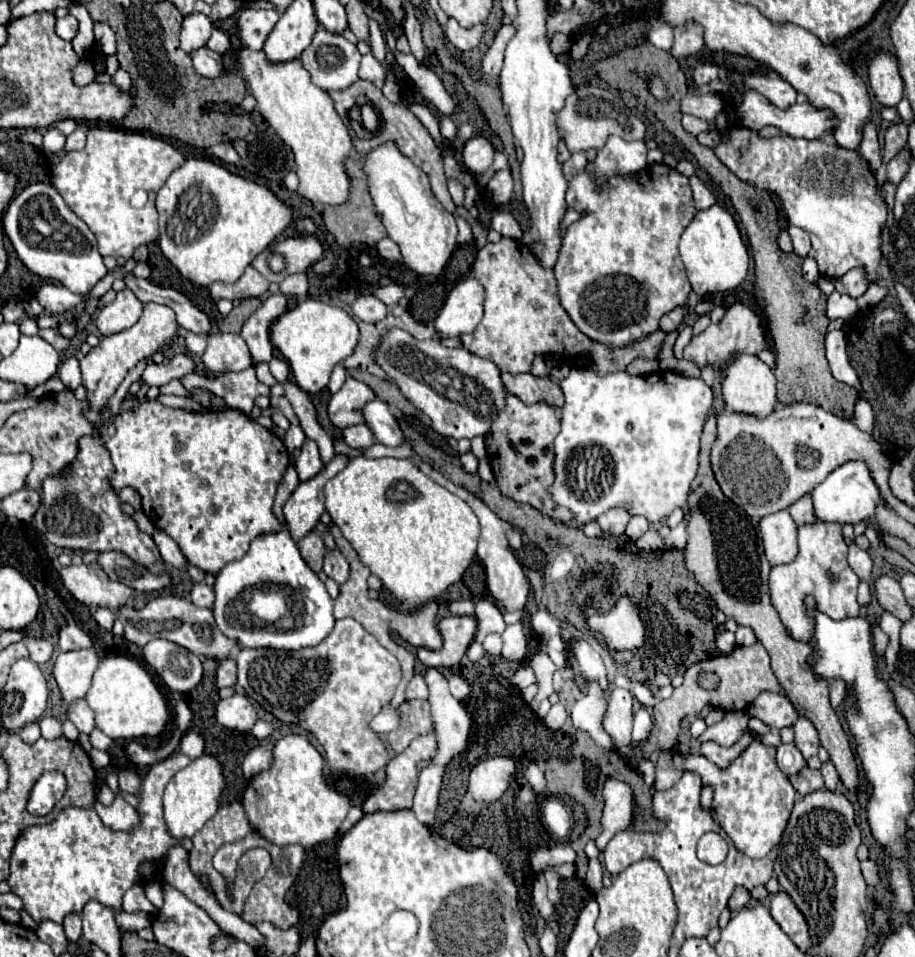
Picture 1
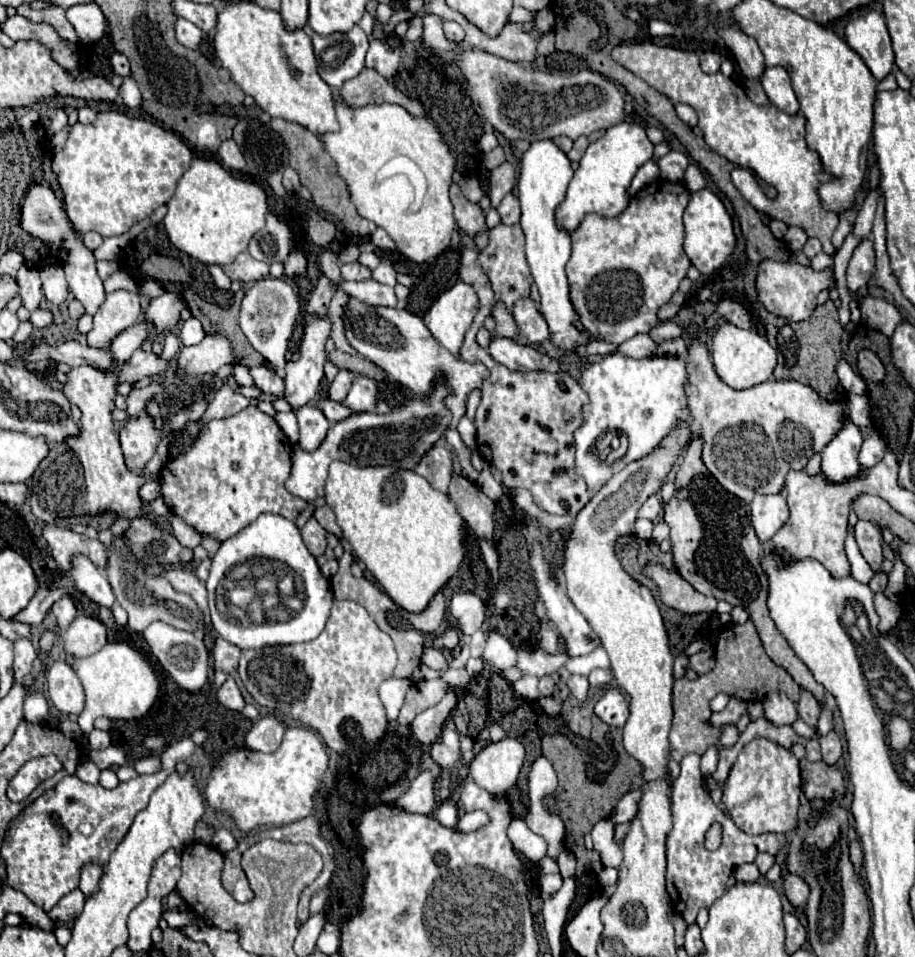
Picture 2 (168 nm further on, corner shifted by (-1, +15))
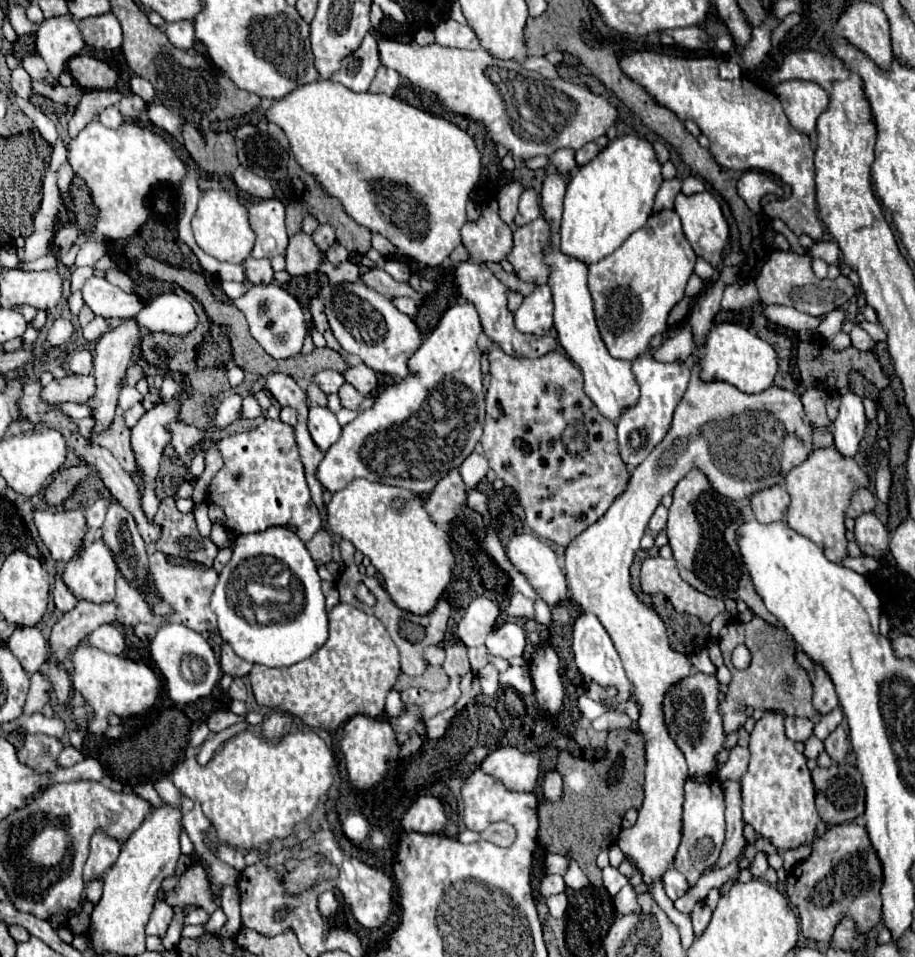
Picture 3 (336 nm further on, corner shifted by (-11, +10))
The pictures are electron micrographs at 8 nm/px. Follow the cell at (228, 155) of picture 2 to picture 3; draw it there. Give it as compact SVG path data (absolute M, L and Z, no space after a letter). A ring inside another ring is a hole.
M242 165L236 167L236 171L232 173L232 179L234 179L234 183L238 185L238 189L244 191L244 193L250 193L250 195L262 197L262 199L274 197L274 191L272 191L268 179L264 179L264 177L252 173L252 171L248 171L248 169L242 167Z

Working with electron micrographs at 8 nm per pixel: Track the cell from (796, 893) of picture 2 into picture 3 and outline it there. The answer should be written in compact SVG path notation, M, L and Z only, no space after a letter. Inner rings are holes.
M842 823L828 827L828 831L812 845L812 855L788 871L786 893L794 911L800 913L798 915L800 931L804 933L804 937L810 937L814 941L830 941L834 925L844 915L850 915L856 921L858 929L862 929L864 933L870 931L880 921L880 907L882 907L880 881L882 881L882 865L876 857L876 851L872 849L872 843L868 841L866 829L856 823Z

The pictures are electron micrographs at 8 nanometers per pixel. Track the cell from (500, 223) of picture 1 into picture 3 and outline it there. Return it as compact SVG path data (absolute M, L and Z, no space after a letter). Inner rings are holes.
M526 189L520 197L520 211L516 217L516 225L528 225L534 219L540 217L540 201L538 201L538 193L534 189Z

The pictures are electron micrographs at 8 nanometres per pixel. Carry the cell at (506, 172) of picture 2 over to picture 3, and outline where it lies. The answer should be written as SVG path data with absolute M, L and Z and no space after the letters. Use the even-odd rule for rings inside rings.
M514 177L510 183L506 183L502 189L500 189L500 197L498 197L498 205L500 205L500 217L504 223L512 223L514 217L516 217L516 211L518 211L518 201L520 201L520 195L524 191L524 185L518 177Z

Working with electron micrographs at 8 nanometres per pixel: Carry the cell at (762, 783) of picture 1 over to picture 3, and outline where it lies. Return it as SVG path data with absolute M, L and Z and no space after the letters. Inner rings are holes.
M768 711L756 721L756 727L750 733L750 765L742 777L744 823L750 823L756 833L768 837L780 851L794 849L804 841L812 841L820 821L812 793L806 757L798 753L794 743L784 735L784 717L778 711Z

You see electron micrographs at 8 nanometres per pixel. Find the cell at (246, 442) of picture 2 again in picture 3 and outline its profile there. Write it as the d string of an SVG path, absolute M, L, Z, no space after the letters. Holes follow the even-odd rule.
M266 419L256 429L240 431L234 435L228 435L220 441L220 453L224 459L224 467L212 477L208 489L206 489L206 501L208 505L218 505L224 511L226 529L236 535L244 533L256 533L264 531L272 525L284 525L284 527L296 527L298 537L306 543L312 539L312 535L322 527L320 513L316 505L312 503L306 479L304 479L304 467L298 455L294 429L282 421Z

